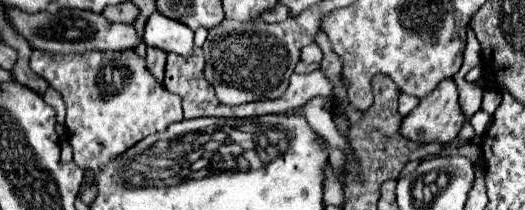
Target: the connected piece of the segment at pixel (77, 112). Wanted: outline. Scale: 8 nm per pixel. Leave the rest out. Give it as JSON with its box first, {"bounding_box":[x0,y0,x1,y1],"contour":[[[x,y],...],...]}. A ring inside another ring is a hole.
{"bounding_box":[31,48,183,174],"contour":[[[33,48],[31,54],[31,70],[45,78],[51,88],[55,88],[67,104],[67,130],[71,132],[69,142],[73,146],[73,160],[85,170],[93,174],[99,172],[99,166],[113,160],[137,140],[143,140],[149,134],[163,132],[167,124],[183,120],[181,100],[179,96],[167,92],[165,86],[157,84],[155,78],[145,68],[145,60],[139,58],[133,50],[131,52],[85,52],[85,54],[49,54],[43,50]]]}

